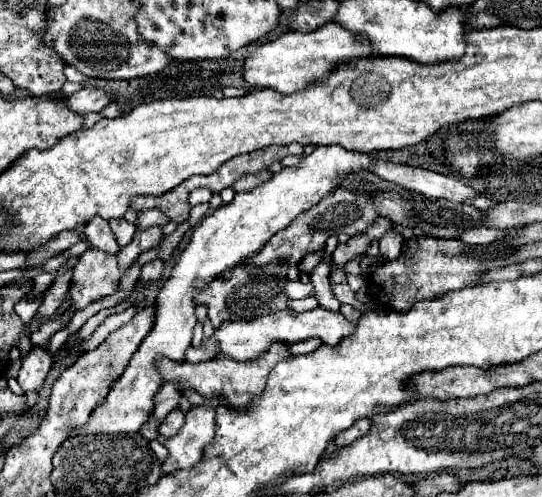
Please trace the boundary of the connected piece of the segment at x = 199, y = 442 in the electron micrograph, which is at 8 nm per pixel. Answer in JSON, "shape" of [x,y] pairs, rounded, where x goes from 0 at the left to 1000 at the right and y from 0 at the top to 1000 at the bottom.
{"shape":[[[380,811],[380,815],[354,815],[351,827],[343,831],[343,847],[332,859],[332,871],[325,871],[325,879],[310,879],[303,899],[310,903],[310,920],[299,932],[299,952],[314,956],[328,944],[354,944],[354,936],[362,936],[373,920],[376,899],[395,883],[395,815]]]}

